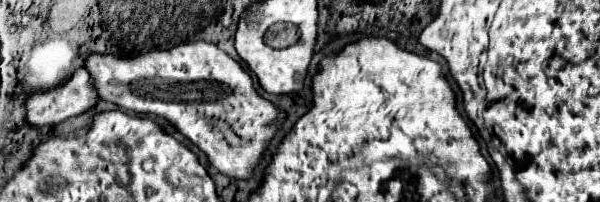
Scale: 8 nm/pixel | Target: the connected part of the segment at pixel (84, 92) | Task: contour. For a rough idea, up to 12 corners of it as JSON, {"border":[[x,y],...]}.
{"border":[[90,73],[26,97],[26,123],[56,125],[98,103]]}

